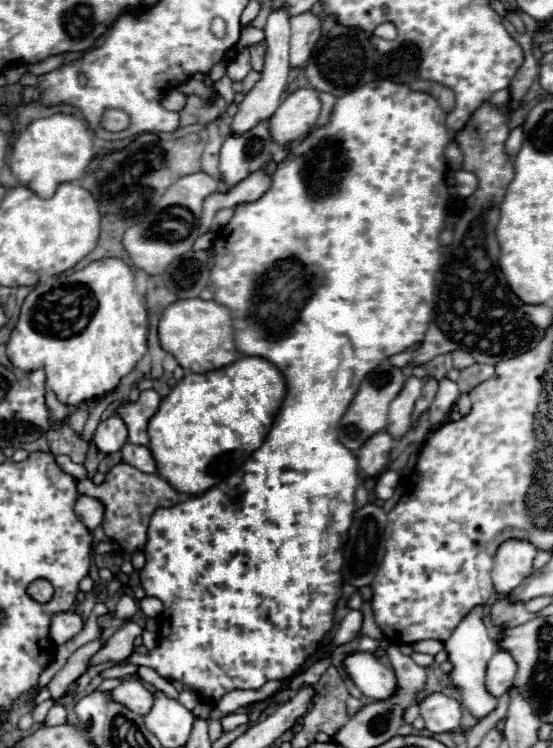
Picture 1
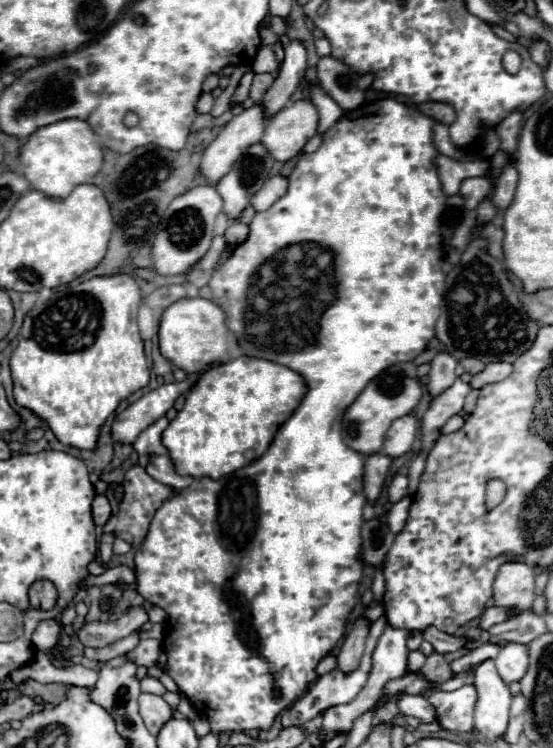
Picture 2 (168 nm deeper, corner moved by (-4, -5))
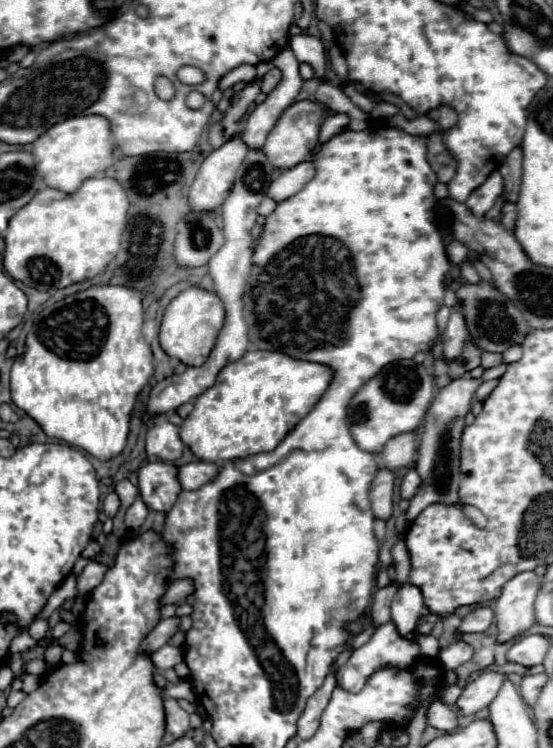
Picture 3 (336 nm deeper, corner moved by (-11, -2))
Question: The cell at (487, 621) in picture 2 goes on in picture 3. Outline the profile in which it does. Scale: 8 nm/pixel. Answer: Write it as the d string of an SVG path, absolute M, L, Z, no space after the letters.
M479 606L475 610L471 610L463 622L461 622L461 632L467 634L467 632L485 632L491 628L493 624L493 618L495 618L495 612L489 608L489 606Z

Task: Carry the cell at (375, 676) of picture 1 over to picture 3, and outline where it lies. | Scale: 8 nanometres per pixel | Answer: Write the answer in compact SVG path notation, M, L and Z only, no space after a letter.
M433 698L427 706L427 726L433 726L437 730L443 732L451 732L457 728L457 714L453 712L453 708L445 702L441 702L439 698Z

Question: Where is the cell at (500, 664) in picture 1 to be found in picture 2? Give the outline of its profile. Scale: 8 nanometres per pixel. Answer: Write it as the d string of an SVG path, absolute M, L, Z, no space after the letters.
M508 643L500 649L494 665L504 683L520 681L528 669L528 647L520 643Z

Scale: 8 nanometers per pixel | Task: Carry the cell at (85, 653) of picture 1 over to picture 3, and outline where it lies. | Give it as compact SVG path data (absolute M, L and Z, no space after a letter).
M177 580L173 586L167 588L167 592L161 596L161 606L183 602L187 594L193 592L193 582L191 580Z

